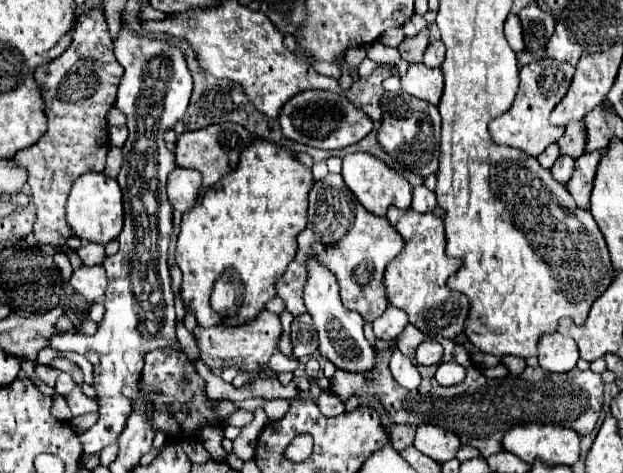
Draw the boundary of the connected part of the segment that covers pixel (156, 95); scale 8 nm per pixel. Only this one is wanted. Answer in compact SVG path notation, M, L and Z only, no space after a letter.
M124 19L120 21L120 31L114 39L114 55L124 67L116 107L128 117L130 135L122 147L124 163L118 173L118 183L124 195L124 229L118 237L120 249L102 263L108 275L104 297L106 313L94 335L62 333L54 335L48 343L48 347L58 351L80 353L94 365L96 393L100 395L100 419L86 433L78 435L84 455L100 453L108 443L118 439L126 415L130 413L130 403L120 387L140 381L144 355L158 347L174 347L176 343L174 295L168 273L168 245L174 225L172 205L166 197L166 181L176 169L176 159L164 145L164 133L182 121L188 109L194 85L192 73L180 47L166 39L142 37Z

